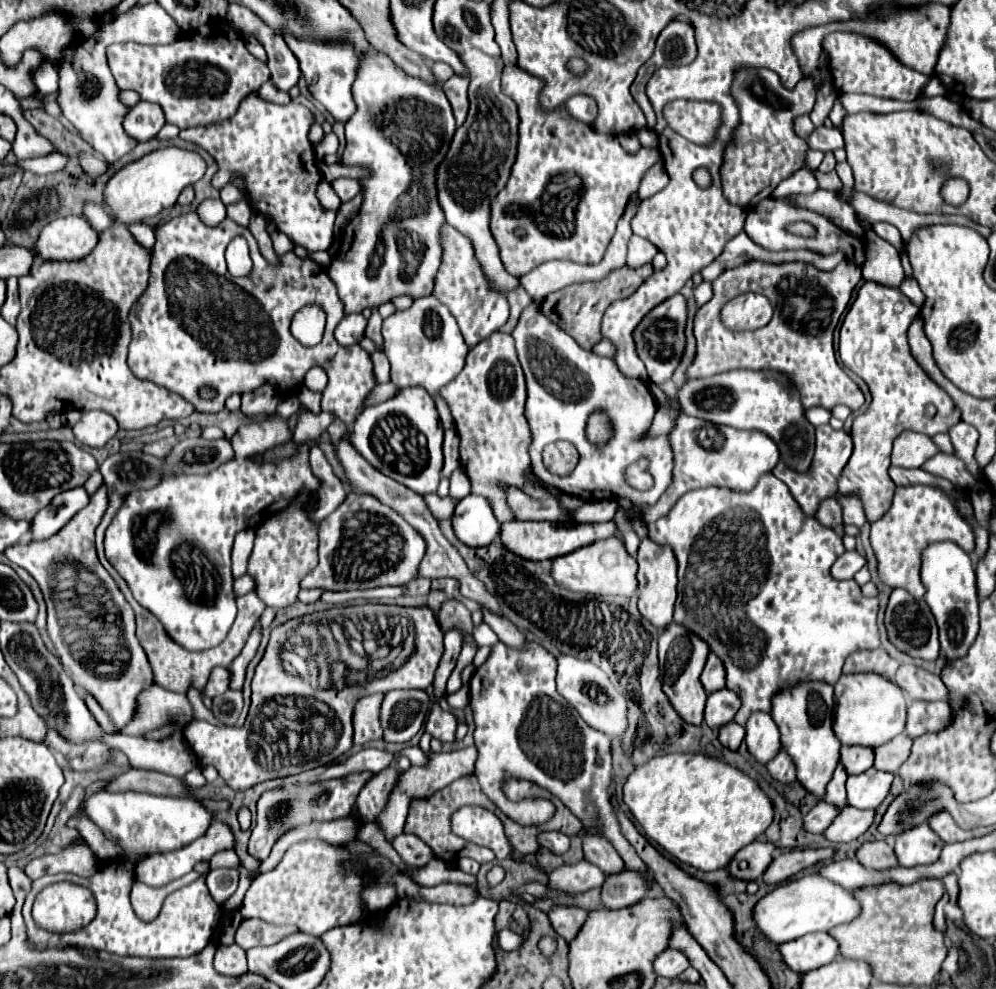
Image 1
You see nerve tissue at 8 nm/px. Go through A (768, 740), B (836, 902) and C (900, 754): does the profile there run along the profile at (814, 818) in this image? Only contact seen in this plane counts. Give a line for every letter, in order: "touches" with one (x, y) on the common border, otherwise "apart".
A: apart
B: apart
C: apart

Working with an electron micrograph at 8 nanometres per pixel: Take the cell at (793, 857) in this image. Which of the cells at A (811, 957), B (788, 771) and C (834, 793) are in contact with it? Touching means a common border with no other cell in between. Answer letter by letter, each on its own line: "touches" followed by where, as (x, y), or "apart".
A: apart
B: apart
C: apart

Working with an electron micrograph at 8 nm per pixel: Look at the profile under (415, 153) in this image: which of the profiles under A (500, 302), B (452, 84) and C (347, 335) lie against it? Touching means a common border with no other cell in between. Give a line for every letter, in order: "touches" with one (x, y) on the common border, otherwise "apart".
A: touches (440, 260)
B: touches (449, 104)
C: touches (352, 313)

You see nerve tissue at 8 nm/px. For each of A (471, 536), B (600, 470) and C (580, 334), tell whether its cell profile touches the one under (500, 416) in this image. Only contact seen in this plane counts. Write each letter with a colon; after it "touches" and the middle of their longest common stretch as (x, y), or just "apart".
A: touches (489, 505)
B: touches (525, 399)
C: apart

